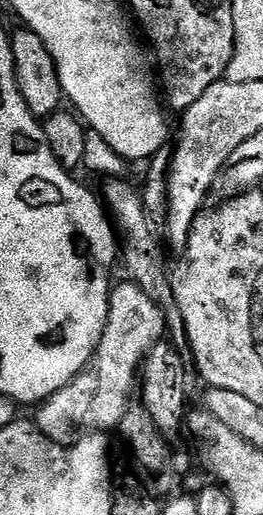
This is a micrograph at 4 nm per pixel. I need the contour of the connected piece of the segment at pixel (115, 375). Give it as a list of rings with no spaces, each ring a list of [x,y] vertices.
[[[129,279],[123,281],[123,285],[115,284],[111,288],[110,310],[104,335],[90,362],[63,389],[56,391],[49,399],[37,406],[36,428],[54,441],[69,442],[79,431],[117,430],[118,424],[122,422],[127,409],[132,404],[130,396],[133,393],[135,396],[136,382],[139,380],[140,370],[146,357],[167,336],[166,316],[163,315],[162,308],[137,283]]]

